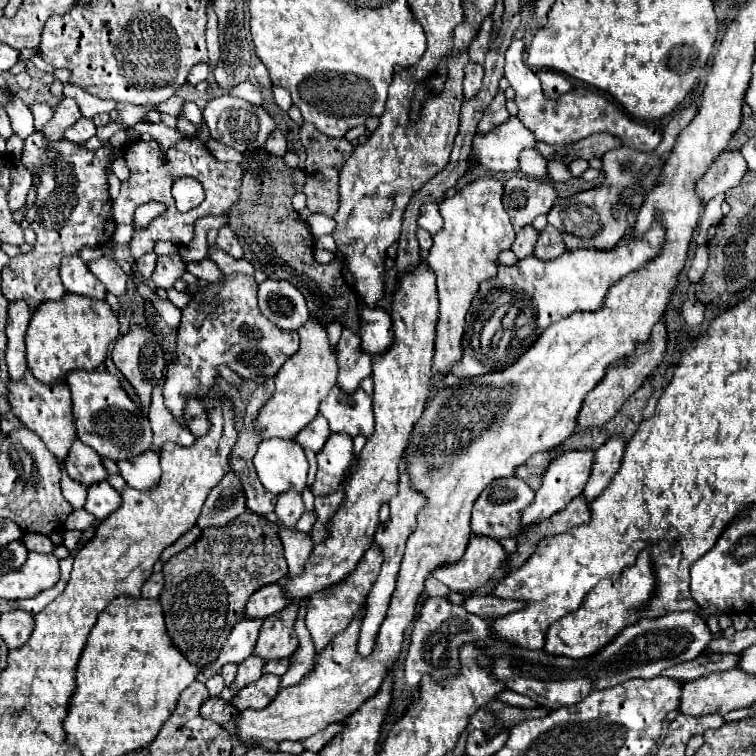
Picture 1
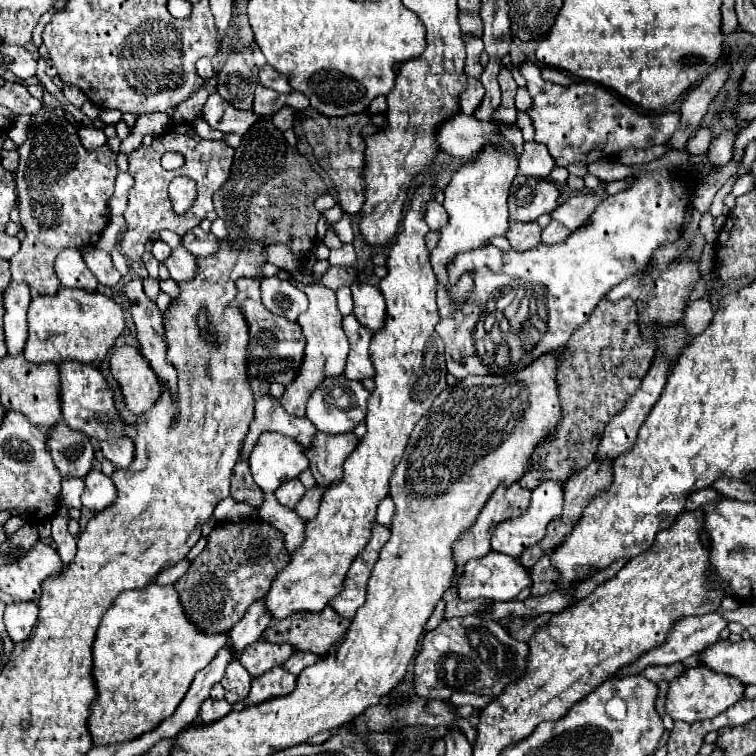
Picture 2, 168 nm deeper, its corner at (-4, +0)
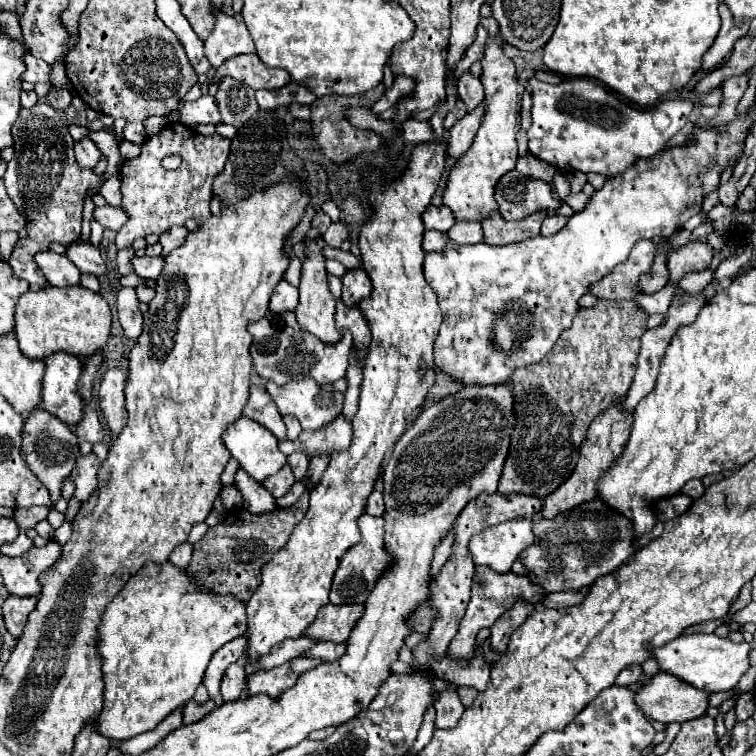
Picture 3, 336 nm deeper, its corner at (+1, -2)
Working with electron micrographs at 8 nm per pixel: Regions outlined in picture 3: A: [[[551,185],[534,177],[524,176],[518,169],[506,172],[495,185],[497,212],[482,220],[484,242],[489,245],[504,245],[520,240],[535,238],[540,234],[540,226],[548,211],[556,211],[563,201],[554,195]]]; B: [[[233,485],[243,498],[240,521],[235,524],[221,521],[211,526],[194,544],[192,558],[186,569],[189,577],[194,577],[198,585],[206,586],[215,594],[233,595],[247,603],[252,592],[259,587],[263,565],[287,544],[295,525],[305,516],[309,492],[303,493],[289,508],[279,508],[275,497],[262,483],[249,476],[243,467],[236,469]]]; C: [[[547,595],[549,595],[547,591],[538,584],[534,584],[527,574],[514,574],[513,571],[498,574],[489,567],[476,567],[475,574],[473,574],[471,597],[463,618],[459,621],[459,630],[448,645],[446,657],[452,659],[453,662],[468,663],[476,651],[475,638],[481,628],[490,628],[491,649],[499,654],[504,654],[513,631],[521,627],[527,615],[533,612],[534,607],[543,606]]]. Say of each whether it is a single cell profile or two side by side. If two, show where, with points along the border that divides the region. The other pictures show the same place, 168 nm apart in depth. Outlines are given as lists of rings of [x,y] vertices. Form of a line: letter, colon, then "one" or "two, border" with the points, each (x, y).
A: two, border (497, 211), (504, 220), (521, 219), (532, 211), (537, 211), (541, 208), (547, 211)
B: two, border (277, 507), (265, 513), (252, 513), (243, 508)
C: two, border (534, 606), (527, 601), (515, 601), (489, 627)

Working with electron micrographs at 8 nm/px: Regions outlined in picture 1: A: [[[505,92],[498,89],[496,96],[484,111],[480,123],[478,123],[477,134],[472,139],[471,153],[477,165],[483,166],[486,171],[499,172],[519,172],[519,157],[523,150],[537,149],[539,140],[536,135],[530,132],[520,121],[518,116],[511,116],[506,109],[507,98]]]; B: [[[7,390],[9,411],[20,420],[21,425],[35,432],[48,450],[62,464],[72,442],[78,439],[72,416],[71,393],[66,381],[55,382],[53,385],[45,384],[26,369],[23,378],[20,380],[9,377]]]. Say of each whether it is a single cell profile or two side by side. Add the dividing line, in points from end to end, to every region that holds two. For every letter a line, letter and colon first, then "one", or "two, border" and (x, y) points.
A: two, border (510, 116), (489, 131), (477, 133)
B: one

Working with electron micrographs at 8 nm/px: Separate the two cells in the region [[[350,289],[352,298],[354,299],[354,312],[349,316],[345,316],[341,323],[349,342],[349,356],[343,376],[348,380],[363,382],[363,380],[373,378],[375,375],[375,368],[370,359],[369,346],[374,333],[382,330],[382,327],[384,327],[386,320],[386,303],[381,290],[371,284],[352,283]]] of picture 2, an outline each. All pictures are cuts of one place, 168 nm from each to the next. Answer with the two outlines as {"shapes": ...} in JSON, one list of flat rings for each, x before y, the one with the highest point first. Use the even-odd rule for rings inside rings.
{"shapes":[[[352,283,350,289,356,320,372,333,382,330,386,320,386,303,381,290,368,283]],[[353,313,343,318,341,326,349,342,349,356,343,376,357,382,373,378,375,368,370,359,369,346,374,333,364,328]]]}

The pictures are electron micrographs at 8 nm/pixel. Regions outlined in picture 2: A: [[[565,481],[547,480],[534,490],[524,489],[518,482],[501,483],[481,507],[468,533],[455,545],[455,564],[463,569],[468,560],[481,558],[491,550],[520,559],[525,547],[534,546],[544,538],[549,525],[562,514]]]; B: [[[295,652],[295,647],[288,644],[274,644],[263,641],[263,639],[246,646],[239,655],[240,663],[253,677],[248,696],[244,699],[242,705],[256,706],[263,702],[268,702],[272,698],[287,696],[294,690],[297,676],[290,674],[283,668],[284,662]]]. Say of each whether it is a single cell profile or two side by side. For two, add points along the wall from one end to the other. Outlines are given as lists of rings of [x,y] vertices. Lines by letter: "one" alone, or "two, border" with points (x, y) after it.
A: two, border (531, 491), (527, 508), (516, 517), (504, 519), (492, 531), (491, 549)
B: two, border (282, 666), (278, 665), (253, 677)

